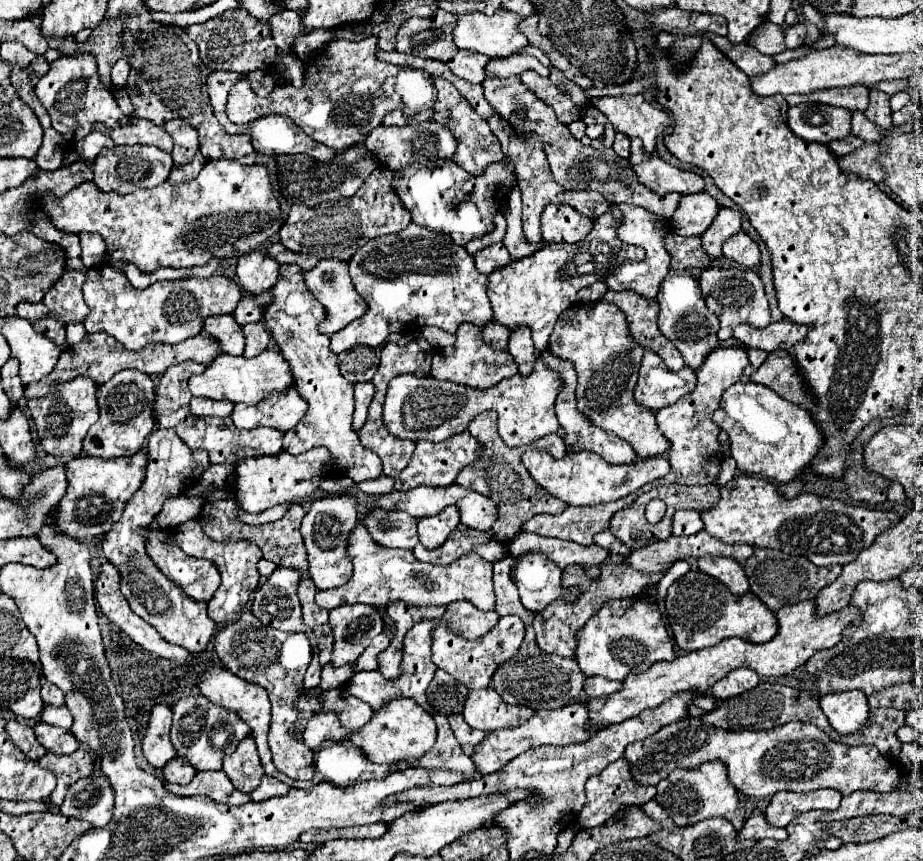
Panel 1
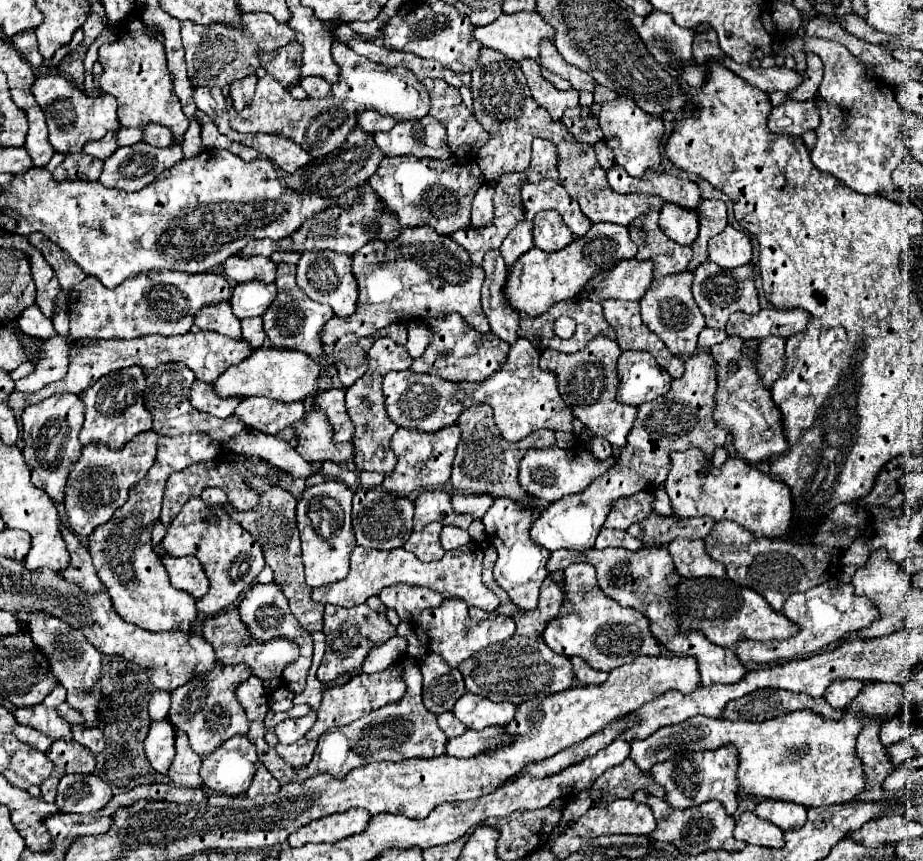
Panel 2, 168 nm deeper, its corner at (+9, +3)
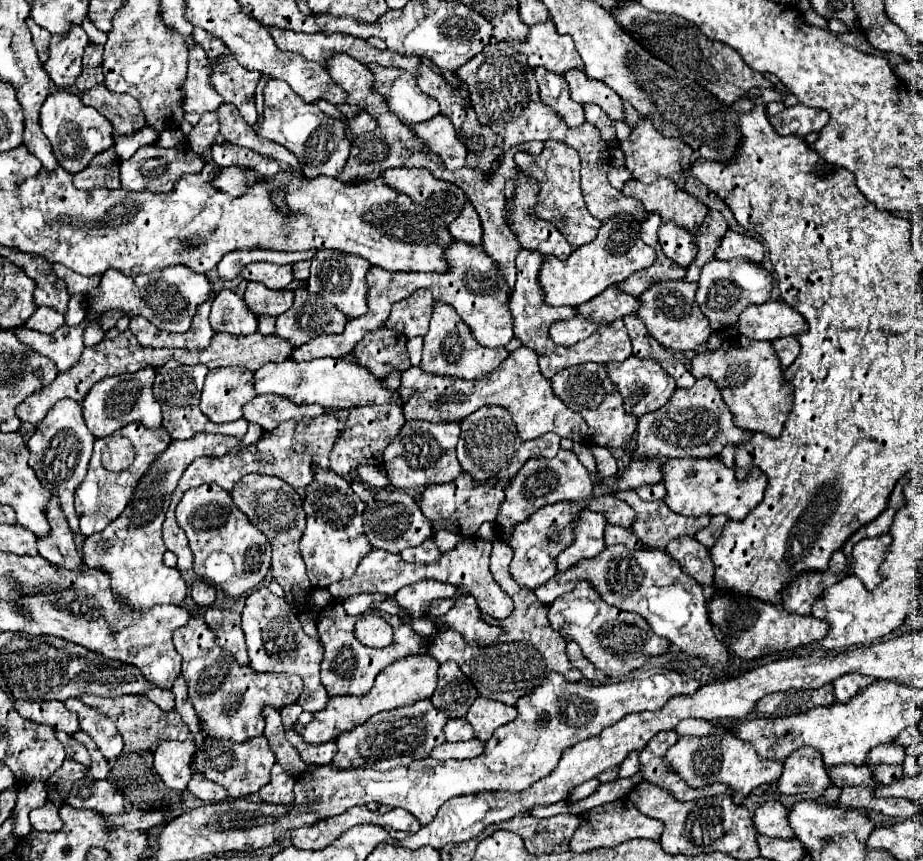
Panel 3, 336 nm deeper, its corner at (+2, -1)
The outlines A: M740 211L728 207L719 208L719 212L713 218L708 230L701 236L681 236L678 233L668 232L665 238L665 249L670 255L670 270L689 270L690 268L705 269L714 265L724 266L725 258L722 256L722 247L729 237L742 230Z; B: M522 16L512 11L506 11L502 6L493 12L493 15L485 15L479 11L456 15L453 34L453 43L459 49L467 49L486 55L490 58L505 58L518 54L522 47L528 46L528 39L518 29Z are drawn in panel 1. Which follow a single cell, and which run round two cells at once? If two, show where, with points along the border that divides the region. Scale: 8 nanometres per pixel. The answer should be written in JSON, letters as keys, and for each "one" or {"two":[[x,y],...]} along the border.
{"A":{"two":[[700,236],[701,245],[707,253],[713,257],[722,257]]},"B":"one"}

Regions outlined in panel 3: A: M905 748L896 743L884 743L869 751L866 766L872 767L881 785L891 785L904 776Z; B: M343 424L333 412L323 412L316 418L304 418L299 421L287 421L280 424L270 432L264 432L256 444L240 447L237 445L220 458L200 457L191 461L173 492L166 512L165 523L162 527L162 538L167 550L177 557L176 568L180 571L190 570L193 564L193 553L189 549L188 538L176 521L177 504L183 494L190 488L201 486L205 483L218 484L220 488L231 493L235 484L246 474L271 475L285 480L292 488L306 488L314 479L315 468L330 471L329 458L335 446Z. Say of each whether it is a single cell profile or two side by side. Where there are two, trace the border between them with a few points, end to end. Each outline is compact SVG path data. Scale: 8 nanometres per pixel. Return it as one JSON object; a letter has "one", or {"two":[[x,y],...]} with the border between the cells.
{"A":{"two":[[903,763],[878,763],[873,768]]},"B":"one"}

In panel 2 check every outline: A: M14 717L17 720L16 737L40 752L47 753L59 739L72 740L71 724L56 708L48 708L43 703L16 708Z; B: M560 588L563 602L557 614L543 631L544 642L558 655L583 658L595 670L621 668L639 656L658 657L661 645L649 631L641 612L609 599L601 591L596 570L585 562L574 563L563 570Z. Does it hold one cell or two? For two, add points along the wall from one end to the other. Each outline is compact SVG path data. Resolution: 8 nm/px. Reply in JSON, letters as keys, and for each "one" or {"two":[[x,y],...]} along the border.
{"A":{"two":[[17,723],[30,725],[50,735],[55,740]]},"B":"one"}

